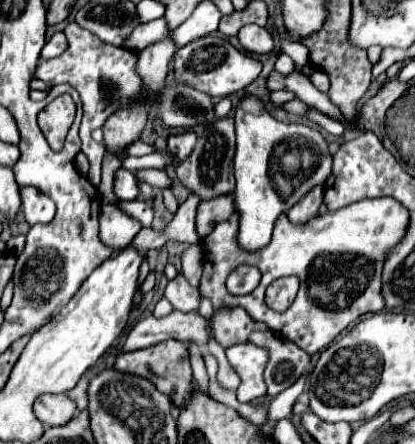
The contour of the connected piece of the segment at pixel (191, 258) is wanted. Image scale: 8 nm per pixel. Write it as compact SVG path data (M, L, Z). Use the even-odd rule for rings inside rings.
M198 243L190 245L182 253L182 269L180 269L180 273L188 279L188 283L198 287L200 277L202 277L202 251L200 251Z

